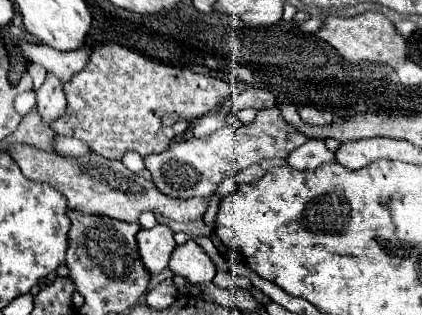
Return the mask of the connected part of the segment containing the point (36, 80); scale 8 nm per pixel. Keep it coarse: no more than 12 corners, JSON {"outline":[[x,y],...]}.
{"outline":[[29,62],[27,71],[37,90],[44,83],[47,71]]}

